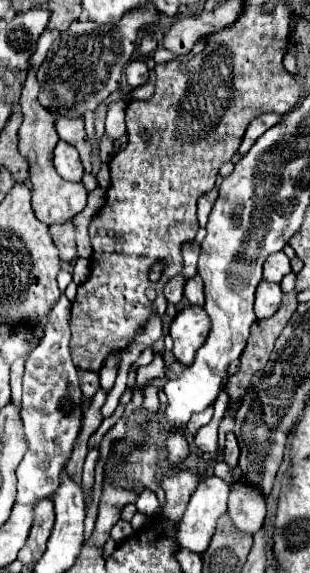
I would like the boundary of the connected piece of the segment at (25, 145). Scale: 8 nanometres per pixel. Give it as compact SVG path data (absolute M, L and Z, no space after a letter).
M31 67L29 69L29 77L25 81L23 87L23 97L21 97L21 109L23 109L23 125L19 129L19 151L31 159L31 171L29 171L29 181L33 187L33 209L35 215L39 217L39 221L53 225L53 223L67 223L69 219L73 219L77 213L81 213L87 205L87 189L85 185L79 183L71 183L61 179L61 175L55 171L53 167L53 149L59 141L57 129L55 129L55 115L43 107L37 99L39 95L39 81L37 81L37 71Z

